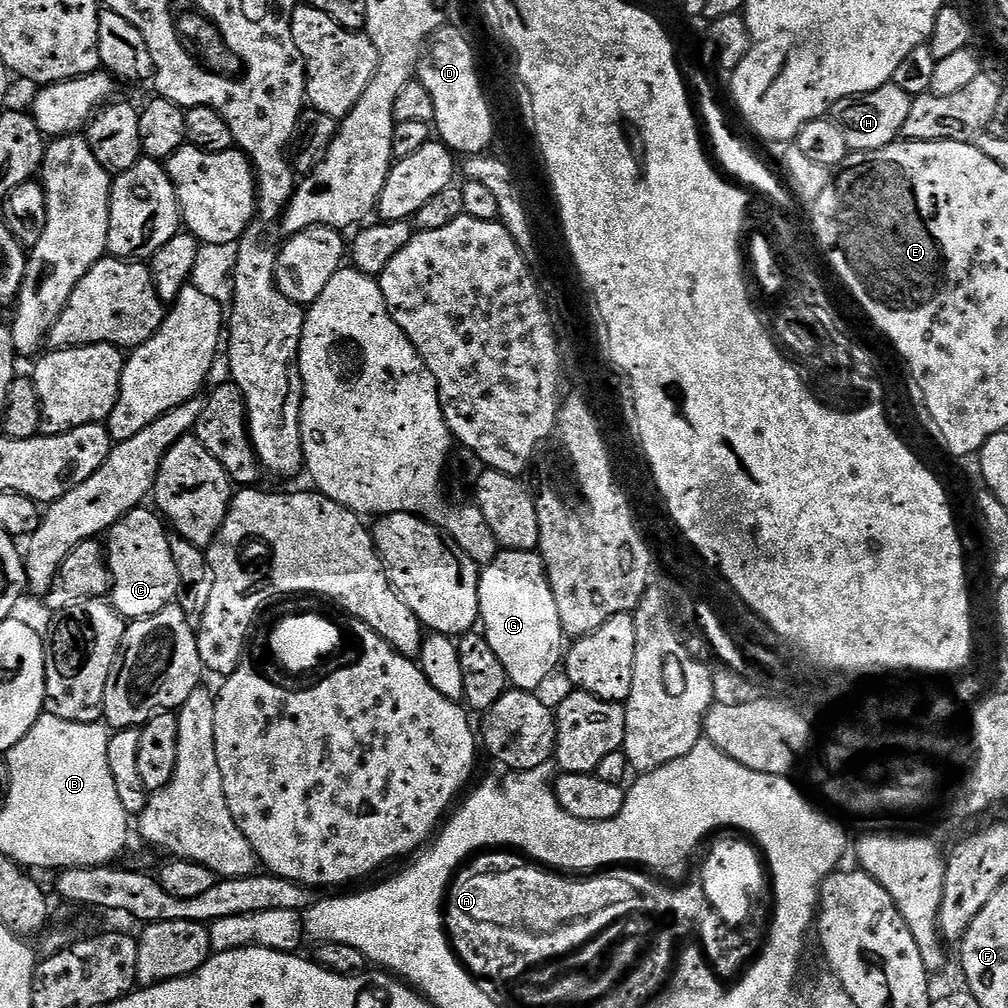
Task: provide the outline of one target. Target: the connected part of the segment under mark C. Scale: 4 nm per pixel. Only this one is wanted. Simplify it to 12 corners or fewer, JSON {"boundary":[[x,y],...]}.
{"boundary":[[149,508],[106,533],[110,599],[128,622],[177,599],[169,529]]}

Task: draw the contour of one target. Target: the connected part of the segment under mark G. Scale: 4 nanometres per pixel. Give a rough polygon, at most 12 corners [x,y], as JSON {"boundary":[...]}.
{"boundary":[[537,551],[481,569],[483,633],[517,691],[566,646]]}

